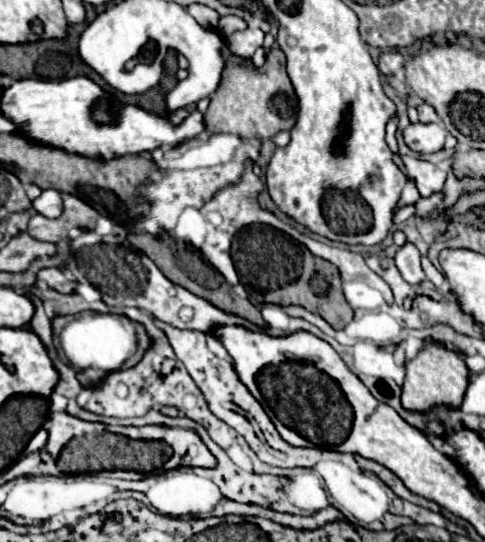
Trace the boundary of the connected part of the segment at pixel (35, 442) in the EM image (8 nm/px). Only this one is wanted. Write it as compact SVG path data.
M41 428L30 440L28 446L26 447L26 450L24 451L24 456L26 456L29 453L40 451L44 446L46 445L48 439L48 432Z

